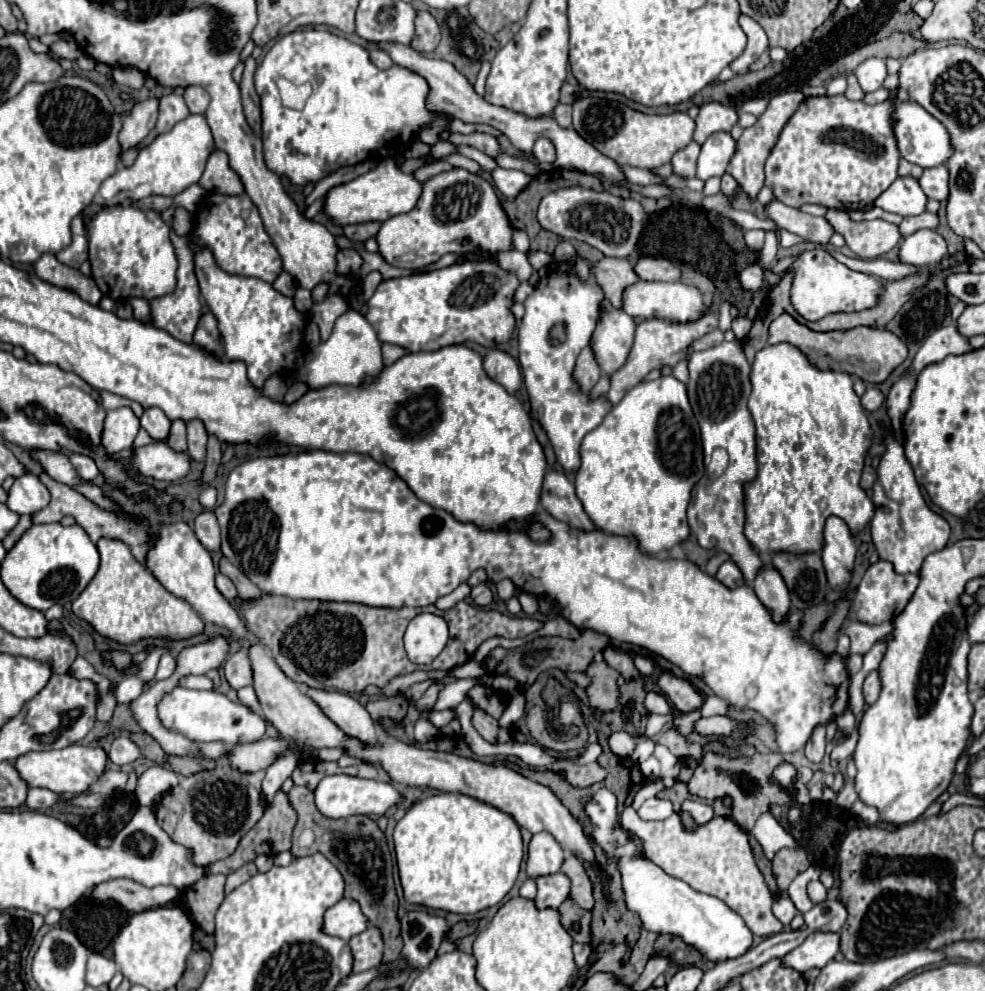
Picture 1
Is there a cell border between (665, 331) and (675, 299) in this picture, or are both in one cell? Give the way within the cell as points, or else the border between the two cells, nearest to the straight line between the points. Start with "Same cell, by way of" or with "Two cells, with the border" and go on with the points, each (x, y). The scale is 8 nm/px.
Two cells, with the border (638, 320), (659, 318), (678, 324), (689, 324), (697, 322), (709, 311), (714, 310)

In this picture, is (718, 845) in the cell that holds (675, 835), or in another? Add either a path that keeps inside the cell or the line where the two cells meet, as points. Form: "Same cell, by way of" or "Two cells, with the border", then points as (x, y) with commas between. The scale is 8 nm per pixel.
Same cell, by way of (697, 846)

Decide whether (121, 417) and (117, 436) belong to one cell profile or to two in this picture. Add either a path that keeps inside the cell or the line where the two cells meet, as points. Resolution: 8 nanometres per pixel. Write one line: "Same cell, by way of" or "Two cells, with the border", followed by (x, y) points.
Same cell, by way of (120, 427)

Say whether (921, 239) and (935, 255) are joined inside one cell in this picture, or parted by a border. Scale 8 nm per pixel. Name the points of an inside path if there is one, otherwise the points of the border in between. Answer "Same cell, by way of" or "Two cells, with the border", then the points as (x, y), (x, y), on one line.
Same cell, by way of (931, 246)

